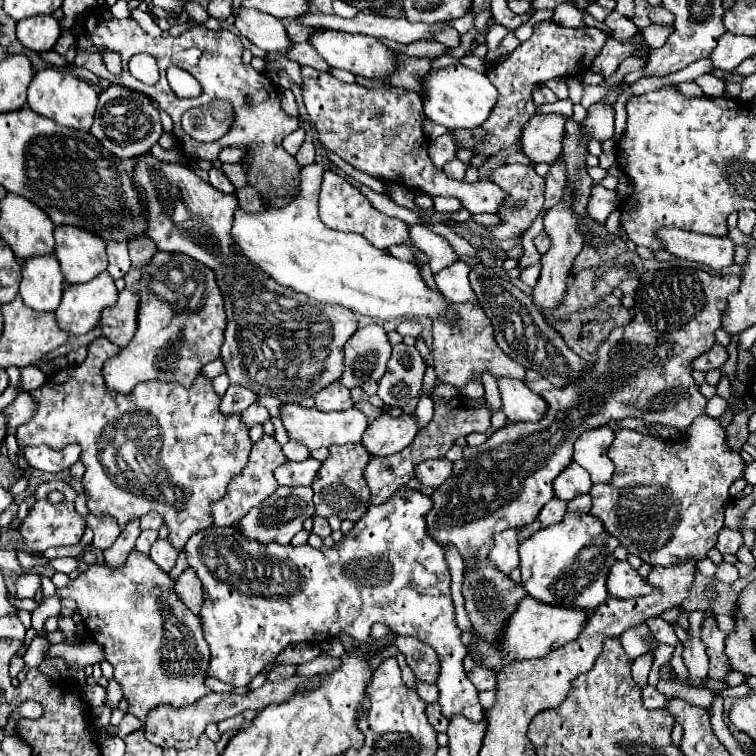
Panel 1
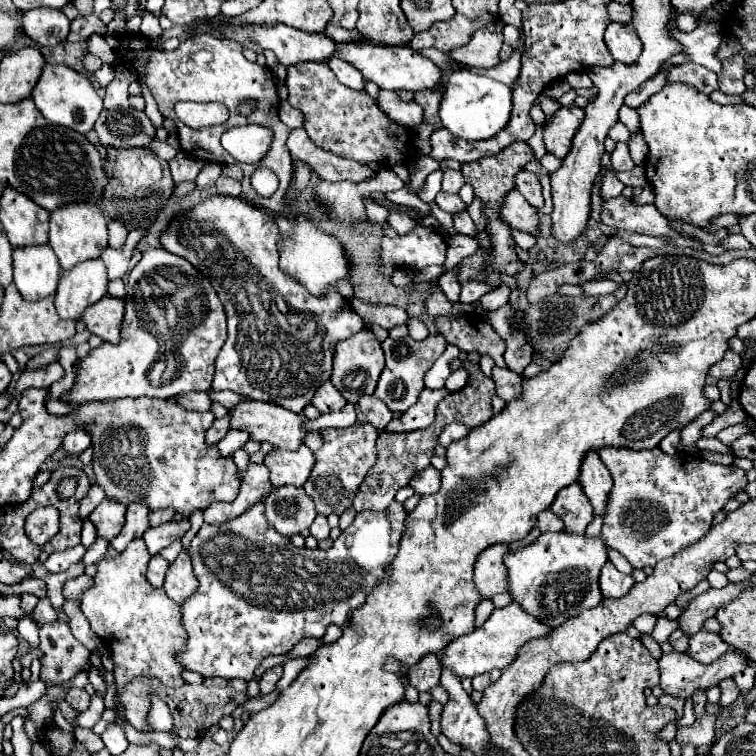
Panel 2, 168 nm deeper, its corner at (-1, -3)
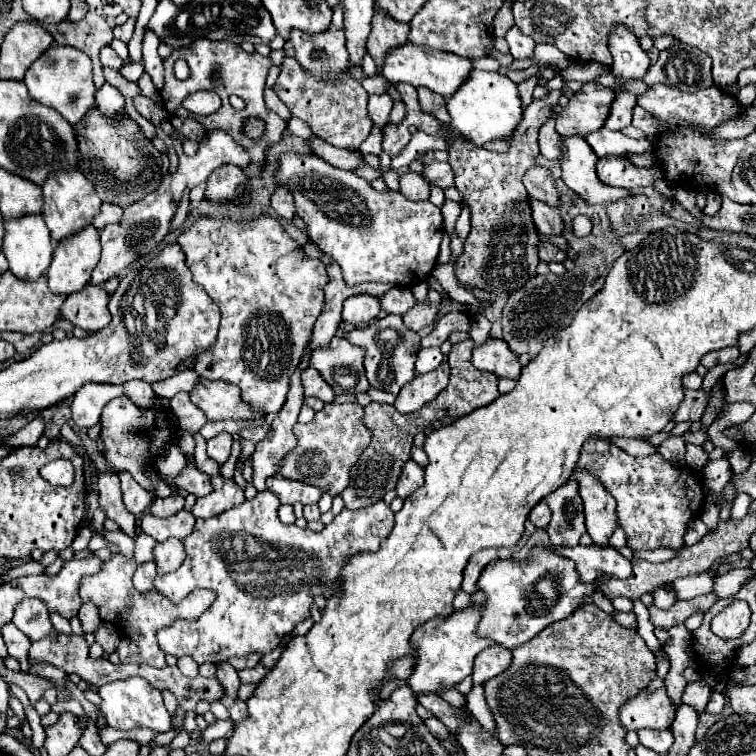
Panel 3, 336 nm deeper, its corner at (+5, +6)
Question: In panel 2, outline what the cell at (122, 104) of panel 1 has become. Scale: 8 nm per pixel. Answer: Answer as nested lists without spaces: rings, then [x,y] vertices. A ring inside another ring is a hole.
[[[118,65],[116,69],[116,77],[114,81],[104,89],[104,109],[94,125],[94,131],[98,133],[100,145],[102,147],[112,147],[112,149],[128,149],[128,147],[150,147],[150,143],[156,137],[156,127],[152,125],[152,121],[146,117],[144,111],[136,109],[130,105],[128,101],[128,89],[120,87],[120,71],[128,71],[132,69],[130,65]]]

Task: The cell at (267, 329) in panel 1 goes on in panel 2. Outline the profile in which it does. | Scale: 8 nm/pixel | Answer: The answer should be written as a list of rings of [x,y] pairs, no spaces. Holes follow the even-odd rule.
[[[210,195],[170,221],[170,225],[160,233],[160,247],[184,257],[200,273],[204,273],[226,309],[228,337],[216,357],[216,373],[212,381],[214,391],[230,389],[250,399],[276,403],[294,413],[302,413],[302,409],[312,401],[316,389],[332,377],[336,343],[362,331],[364,321],[354,309],[350,309],[336,289],[328,291],[328,299],[318,299],[292,277],[286,277],[278,267],[278,239],[280,233],[264,211],[254,209],[238,197]]]

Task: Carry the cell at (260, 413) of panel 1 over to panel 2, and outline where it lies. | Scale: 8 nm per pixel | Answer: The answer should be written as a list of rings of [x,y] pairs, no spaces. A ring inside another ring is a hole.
[[[230,429],[230,431],[228,431],[228,435],[218,443],[218,449],[220,449],[220,453],[222,453],[222,455],[230,455],[230,453],[234,453],[236,449],[244,447],[248,441],[250,441],[248,433],[238,431],[238,429]]]

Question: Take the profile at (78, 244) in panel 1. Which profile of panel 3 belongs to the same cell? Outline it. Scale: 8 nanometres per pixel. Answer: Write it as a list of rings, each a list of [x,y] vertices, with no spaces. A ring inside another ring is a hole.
[[[68,168],[68,172],[54,172],[54,176],[50,176],[50,180],[46,180],[42,190],[44,190],[42,214],[44,214],[46,226],[50,228],[54,242],[78,232],[86,224],[90,224],[94,220],[94,216],[100,212],[102,200],[98,198],[94,186],[82,174],[80,168]]]

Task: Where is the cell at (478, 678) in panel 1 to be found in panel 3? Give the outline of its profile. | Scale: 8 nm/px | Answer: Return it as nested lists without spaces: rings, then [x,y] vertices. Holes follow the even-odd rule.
[[[490,646],[486,648],[482,654],[476,656],[474,660],[474,684],[484,684],[486,680],[498,676],[500,672],[504,672],[512,662],[512,652],[502,648],[502,646]]]

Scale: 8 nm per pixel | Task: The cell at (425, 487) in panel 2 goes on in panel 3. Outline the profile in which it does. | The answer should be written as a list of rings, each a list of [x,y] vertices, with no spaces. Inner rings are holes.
[[[408,460],[408,462],[404,464],[404,468],[402,468],[402,476],[400,476],[394,492],[396,492],[398,498],[404,500],[404,498],[408,498],[414,490],[418,490],[422,484],[424,484],[424,468],[418,466],[416,462]]]

